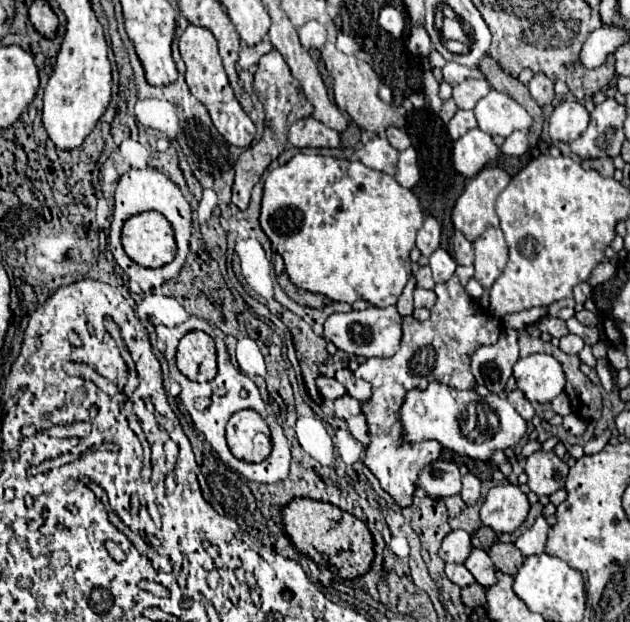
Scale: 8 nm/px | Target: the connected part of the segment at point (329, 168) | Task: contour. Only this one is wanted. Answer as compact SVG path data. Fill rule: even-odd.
M296 154L290 162L272 170L264 182L260 226L272 242L272 250L284 258L286 272L298 288L336 302L354 304L362 298L380 308L396 304L410 278L408 254L414 248L422 220L418 198L408 188L356 160Z

